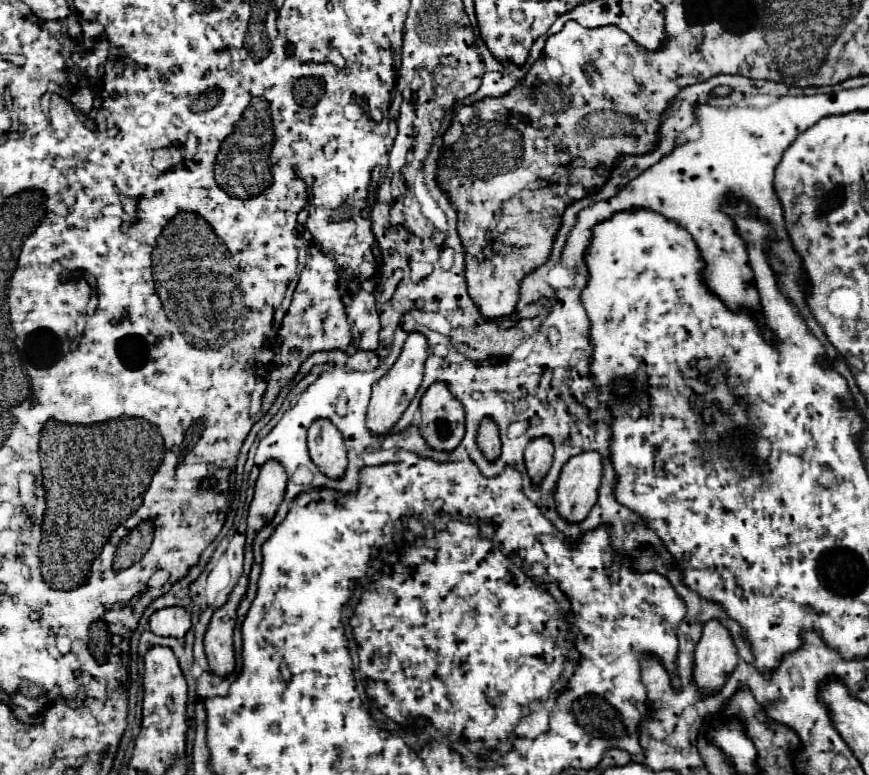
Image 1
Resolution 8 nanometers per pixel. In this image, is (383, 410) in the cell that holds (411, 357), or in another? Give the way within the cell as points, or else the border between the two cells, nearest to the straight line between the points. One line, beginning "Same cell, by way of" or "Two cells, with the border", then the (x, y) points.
Same cell, by way of (401, 379)

